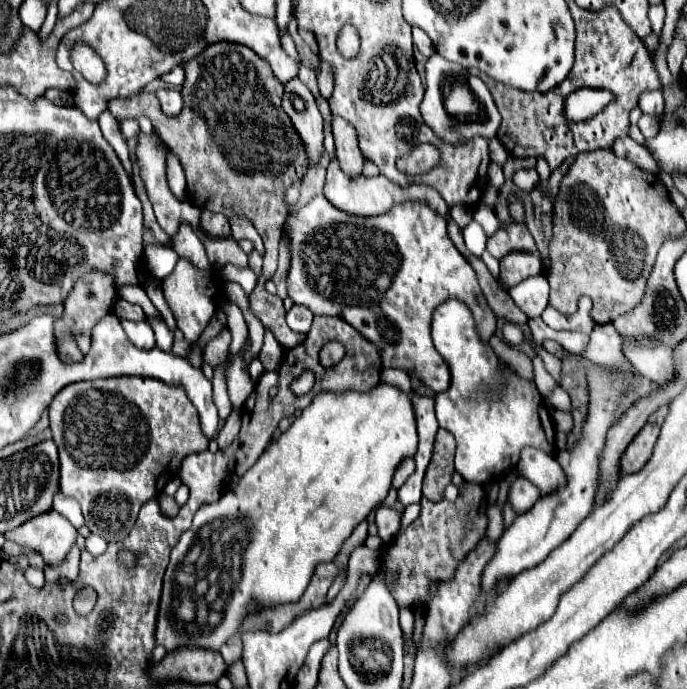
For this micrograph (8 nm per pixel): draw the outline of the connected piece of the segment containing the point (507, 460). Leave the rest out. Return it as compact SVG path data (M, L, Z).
M450 299L434 311L432 339L436 351L446 359L452 375L450 387L444 393L434 395L436 419L442 429L450 431L456 437L456 471L464 477L464 481L480 485L496 481L502 473L518 465L520 451L524 447L536 447L548 455L554 455L554 423L536 383L522 379L516 371L506 371L502 367L502 361L494 349L478 339L474 317L462 301Z

